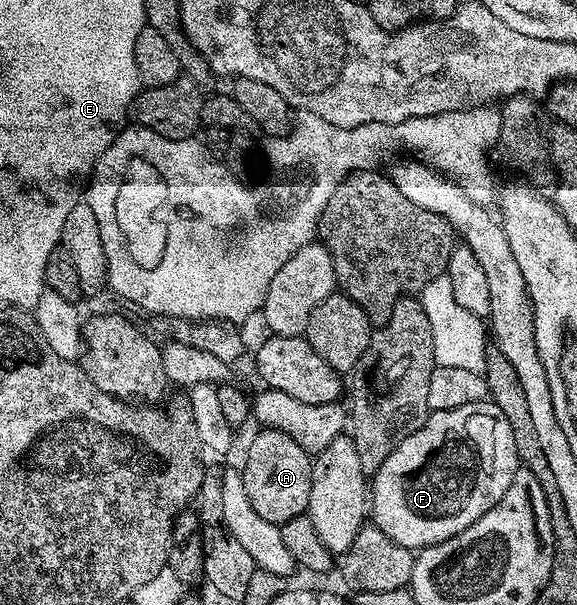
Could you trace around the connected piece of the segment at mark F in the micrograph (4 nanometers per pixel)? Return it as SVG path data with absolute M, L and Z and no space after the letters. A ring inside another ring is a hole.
M491 399L474 402L470 406L458 406L454 410L434 412L414 434L410 434L397 446L390 458L382 462L376 475L370 480L370 516L377 528L394 538L398 546L413 550L429 548L431 544L454 538L466 526L478 522L486 510L493 508L506 494L518 467L514 450L514 434L506 414L498 410Z

